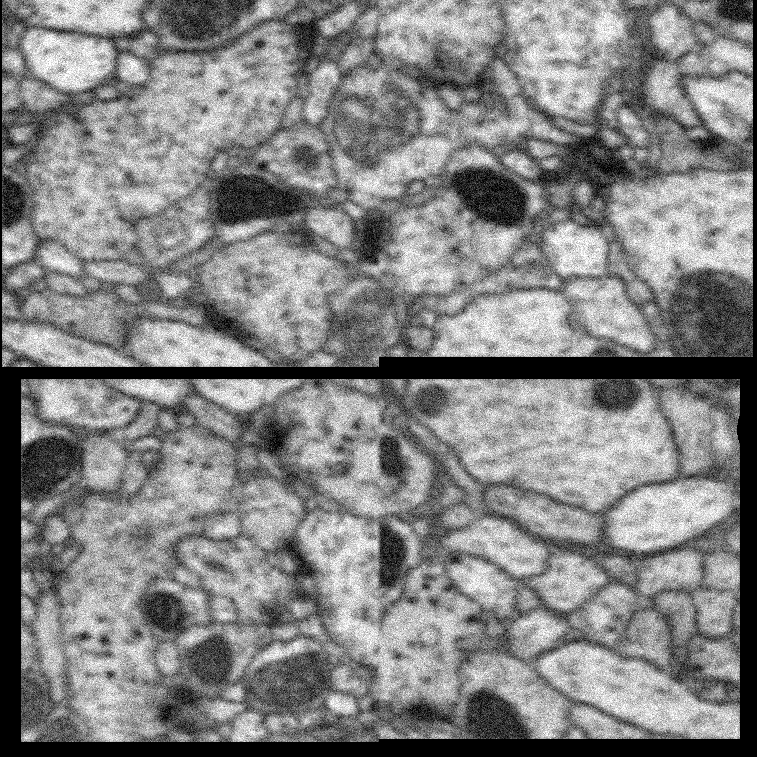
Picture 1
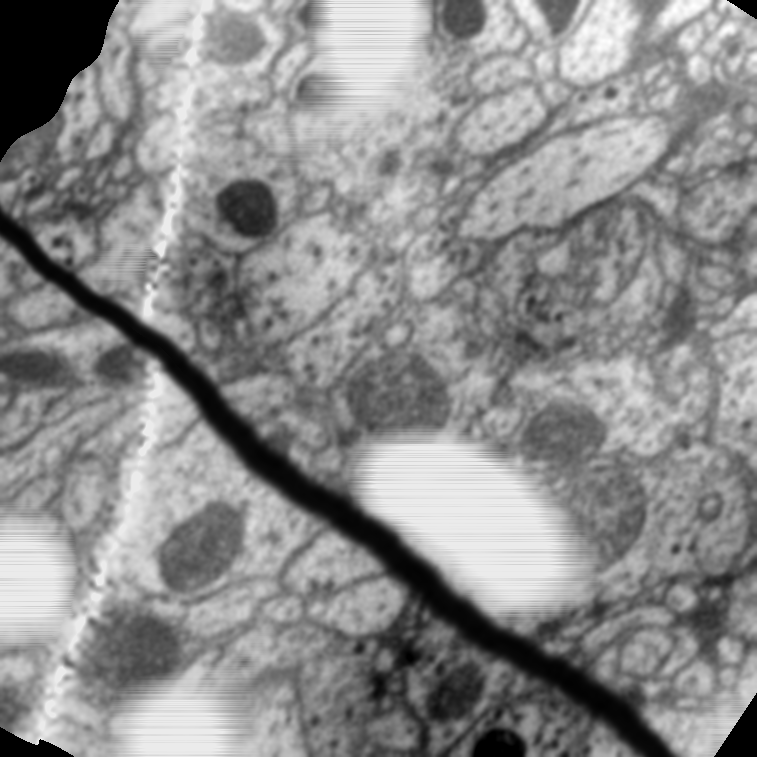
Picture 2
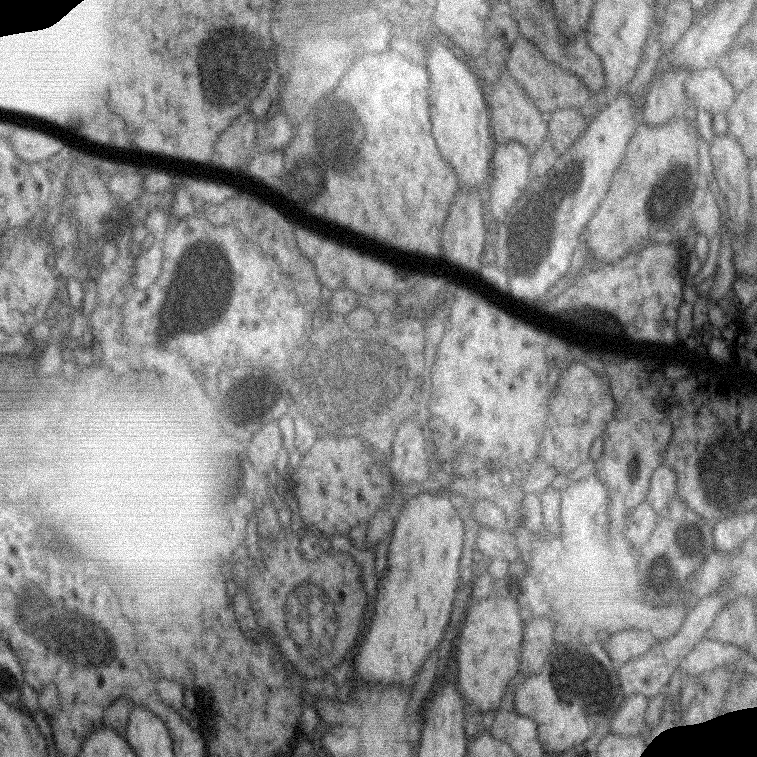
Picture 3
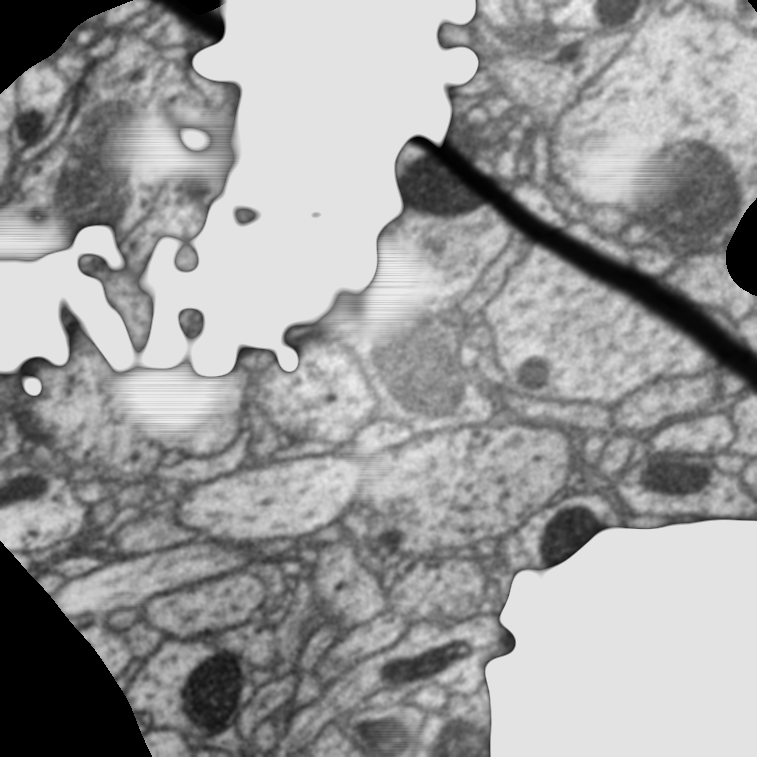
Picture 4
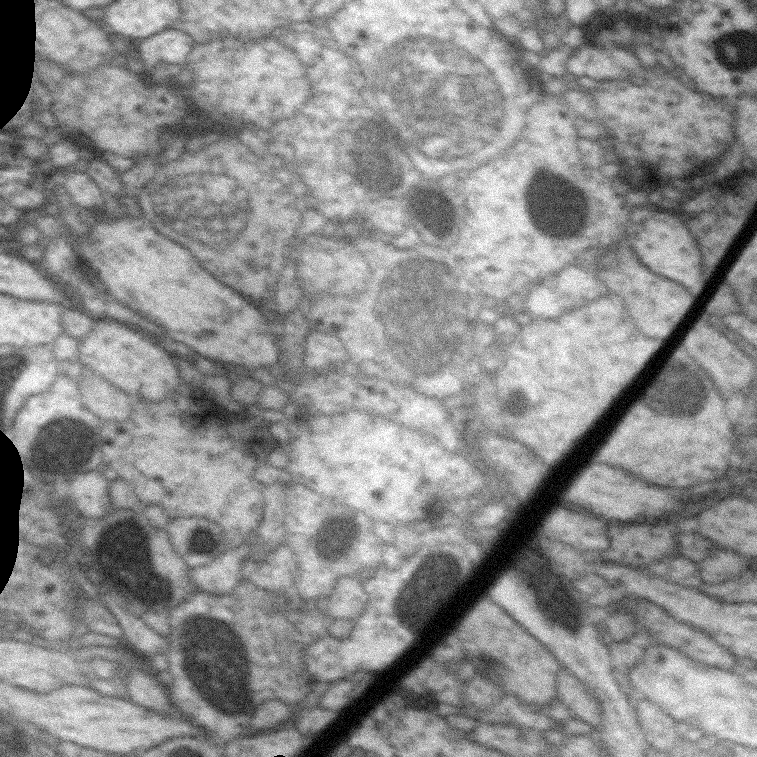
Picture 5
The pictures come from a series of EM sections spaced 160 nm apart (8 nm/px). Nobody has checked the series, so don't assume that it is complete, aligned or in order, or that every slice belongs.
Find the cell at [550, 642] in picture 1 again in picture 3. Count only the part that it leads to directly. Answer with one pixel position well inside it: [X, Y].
[566, 126]

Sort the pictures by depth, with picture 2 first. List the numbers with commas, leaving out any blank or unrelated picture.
2, 5, 3, 4, 1

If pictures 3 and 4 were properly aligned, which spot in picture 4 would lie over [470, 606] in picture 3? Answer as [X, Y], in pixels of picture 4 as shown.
[248, 561]

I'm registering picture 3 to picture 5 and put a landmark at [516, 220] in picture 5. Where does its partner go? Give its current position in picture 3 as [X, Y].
[227, 323]

